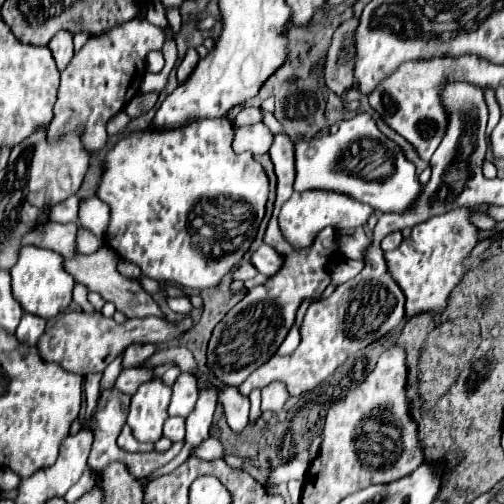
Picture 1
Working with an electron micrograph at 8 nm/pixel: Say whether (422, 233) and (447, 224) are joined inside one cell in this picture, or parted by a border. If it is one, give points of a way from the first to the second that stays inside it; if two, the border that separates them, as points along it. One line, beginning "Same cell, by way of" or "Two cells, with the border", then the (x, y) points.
Same cell, by way of (429, 237)

